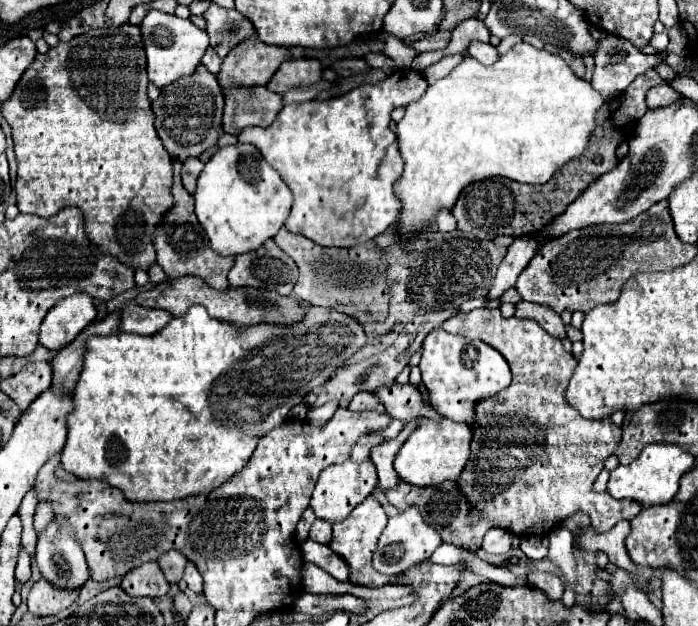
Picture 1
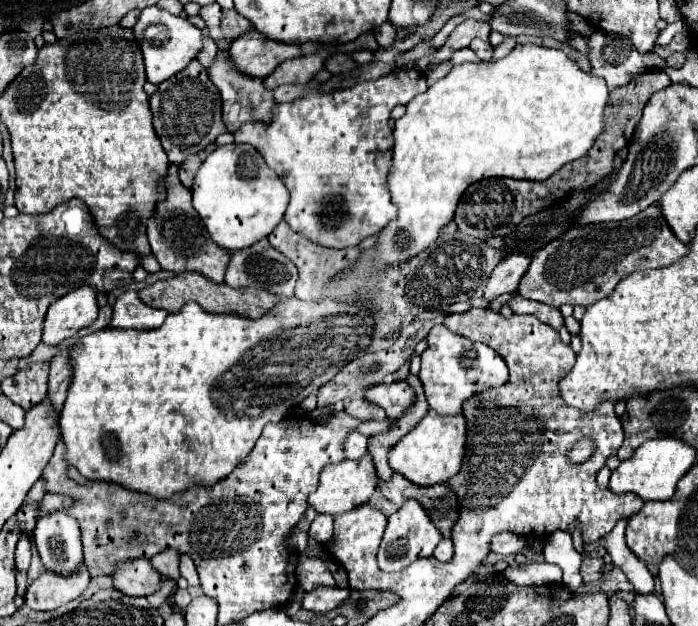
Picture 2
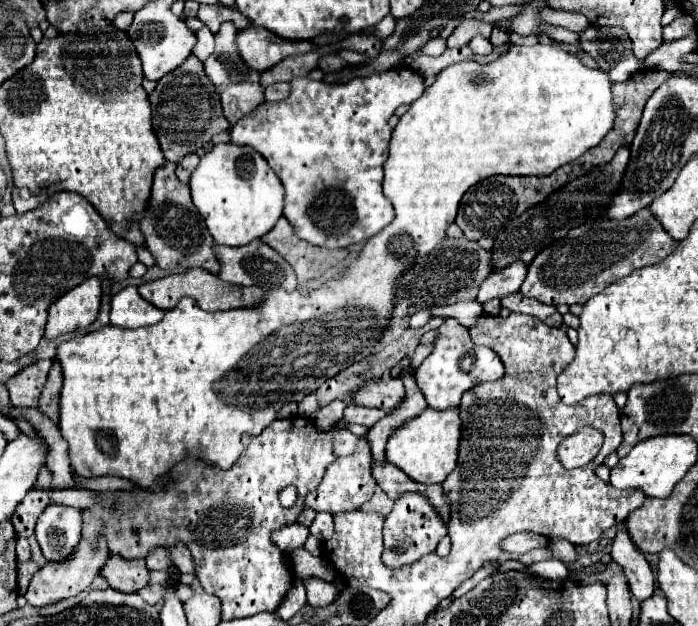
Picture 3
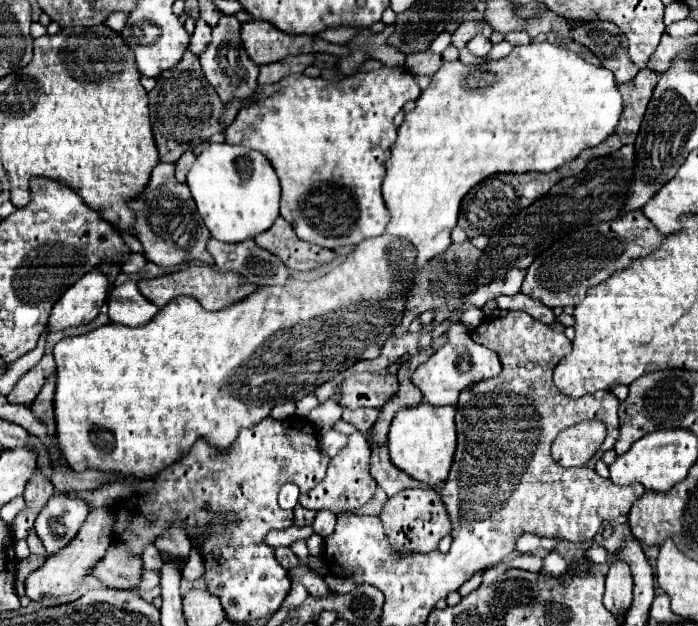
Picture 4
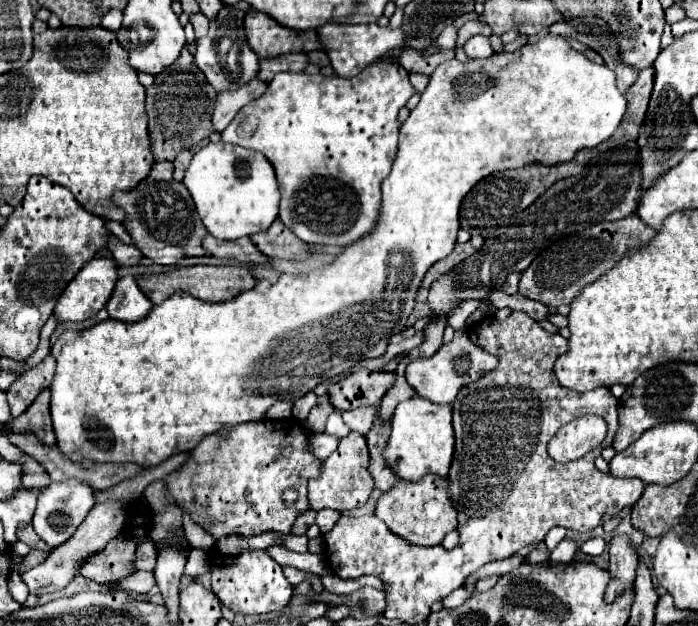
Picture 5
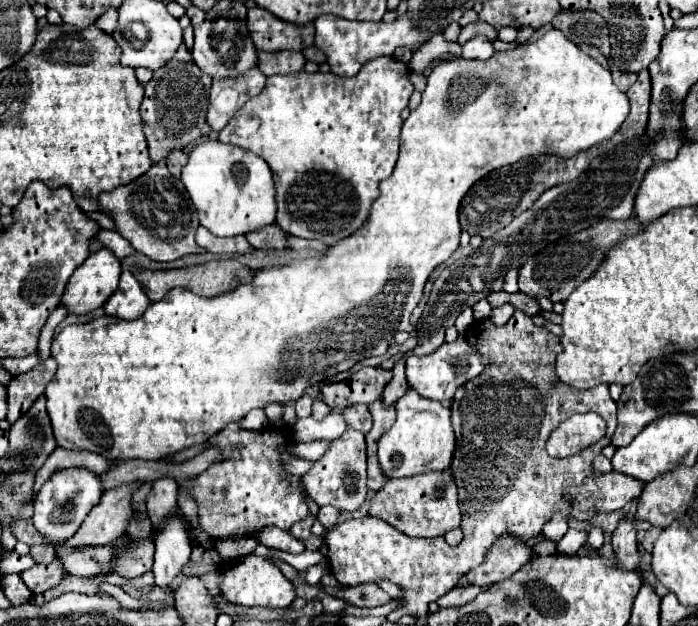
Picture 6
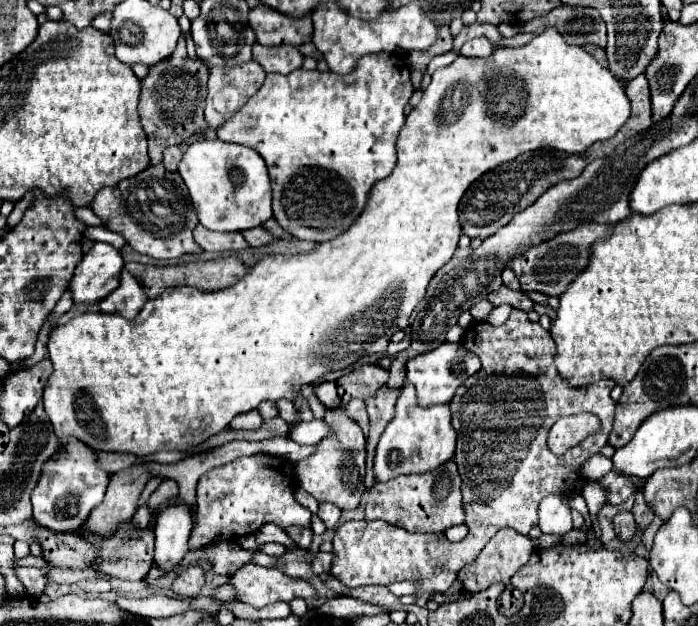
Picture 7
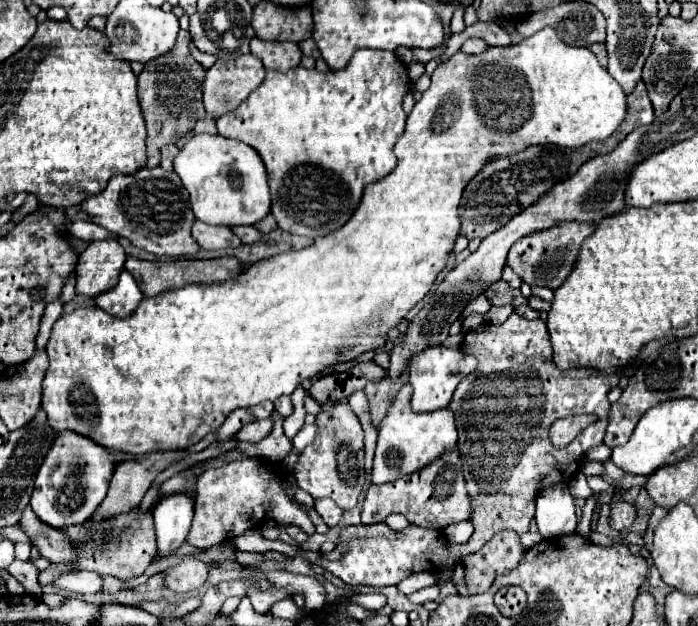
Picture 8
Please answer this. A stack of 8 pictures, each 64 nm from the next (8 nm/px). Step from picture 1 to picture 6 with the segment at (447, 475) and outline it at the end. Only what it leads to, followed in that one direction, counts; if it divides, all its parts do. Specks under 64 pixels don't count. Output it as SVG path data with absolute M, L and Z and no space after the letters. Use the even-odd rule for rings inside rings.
M408 390L404 398L396 402L396 422L378 442L378 458L388 478L408 478L432 470L446 470L454 454L454 430L450 424L450 408L418 396L416 390Z

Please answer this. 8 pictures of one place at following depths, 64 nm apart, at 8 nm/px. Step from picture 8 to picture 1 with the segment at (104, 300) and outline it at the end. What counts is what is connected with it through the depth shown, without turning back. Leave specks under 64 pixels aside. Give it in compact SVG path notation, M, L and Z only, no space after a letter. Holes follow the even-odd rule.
M130 300L122 308L120 330L130 332L130 334L140 334L140 336L154 336L170 320L172 320L170 312L152 310L152 308L140 308L140 306L136 306L134 300Z

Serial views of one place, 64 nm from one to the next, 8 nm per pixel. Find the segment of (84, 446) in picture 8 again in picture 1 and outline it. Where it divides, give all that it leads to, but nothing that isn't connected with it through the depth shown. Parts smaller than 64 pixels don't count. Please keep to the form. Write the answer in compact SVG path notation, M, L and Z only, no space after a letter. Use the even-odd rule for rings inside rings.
M52 520L48 524L44 536L40 536L40 540L38 540L36 566L42 574L42 578L58 588L78 590L90 580L90 568L84 560L84 552L80 548L80 544L76 544L76 538L68 532L68 528L60 528L60 524L56 524L56 520Z

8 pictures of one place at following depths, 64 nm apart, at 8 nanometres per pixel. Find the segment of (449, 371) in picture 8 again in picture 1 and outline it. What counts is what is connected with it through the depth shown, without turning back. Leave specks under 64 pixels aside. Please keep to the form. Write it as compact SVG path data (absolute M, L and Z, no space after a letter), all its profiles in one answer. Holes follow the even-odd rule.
M442 328L432 330L424 340L420 372L422 372L422 382L430 392L430 404L442 416L454 422L466 422L468 426L476 424L474 406L480 400L490 398L496 392L510 386L512 380L510 366L496 348L480 340L452 336Z

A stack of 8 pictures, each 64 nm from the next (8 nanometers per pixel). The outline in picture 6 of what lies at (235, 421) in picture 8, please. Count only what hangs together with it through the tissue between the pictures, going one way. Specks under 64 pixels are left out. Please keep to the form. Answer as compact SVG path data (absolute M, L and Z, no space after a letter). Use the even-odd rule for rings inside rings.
M252 410L244 420L240 420L240 426L248 428L248 430L260 430L266 424L268 424L268 418L266 418L264 410Z

